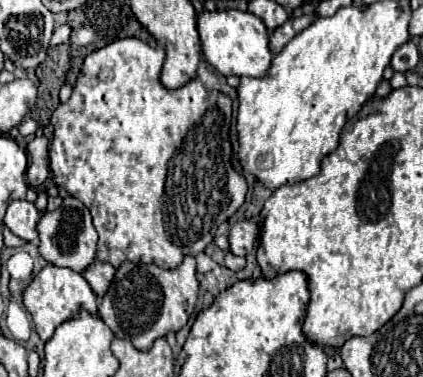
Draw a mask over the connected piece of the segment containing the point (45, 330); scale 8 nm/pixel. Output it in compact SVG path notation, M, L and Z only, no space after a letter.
M47 264L27 286L25 294L23 294L23 304L25 308L31 312L33 324L35 324L35 332L39 334L39 338L43 342L53 338L53 332L59 324L79 318L81 310L87 310L93 316L97 314L97 294L91 290L91 286L87 284L87 280L79 274L73 272L69 268L59 268L55 264Z

